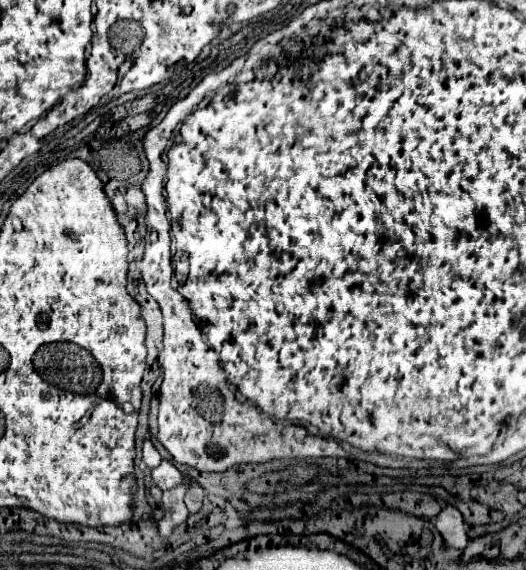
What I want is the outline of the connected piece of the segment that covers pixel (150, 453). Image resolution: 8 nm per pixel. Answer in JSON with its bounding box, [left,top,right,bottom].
[142,439,162,469]

